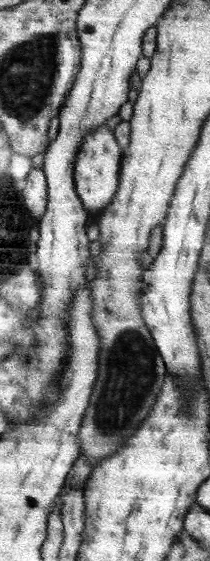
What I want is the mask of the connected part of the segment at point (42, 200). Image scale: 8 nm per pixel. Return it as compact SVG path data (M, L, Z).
M33 169L29 174L22 197L33 220L39 220L48 210L48 179L44 169Z

